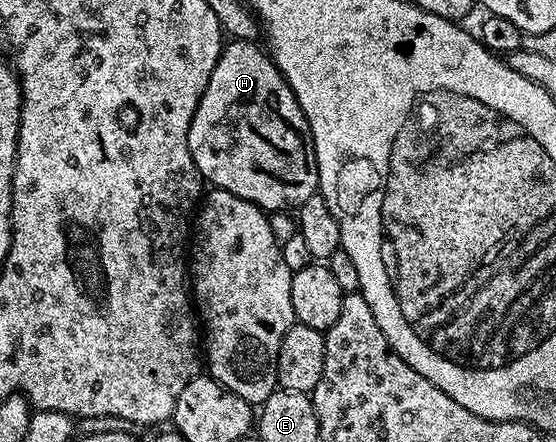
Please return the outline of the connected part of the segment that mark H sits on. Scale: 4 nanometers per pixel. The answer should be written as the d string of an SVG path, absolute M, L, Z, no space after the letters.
M232 41L229 42L229 44L229 47L227 44L227 46L221 50L220 59L214 65L214 73L210 73L210 81L206 85L206 89L198 101L198 109L190 121L190 129L188 130L188 148L192 154L194 165L200 170L201 180L208 182L209 179L209 181L212 182L211 186L213 188L234 193L238 197L242 197L246 201L258 205L266 213L299 209L309 197L317 194L320 185L310 125L306 121L306 117L302 113L302 109L298 105L294 93L290 89L290 85L285 81L284 75L277 69L276 64L272 62L271 58L269 58L263 50L260 52L259 49L255 47L257 45L255 42Z

